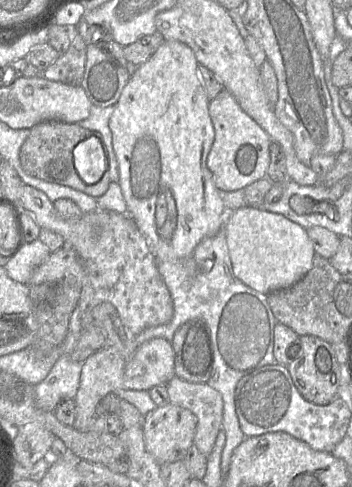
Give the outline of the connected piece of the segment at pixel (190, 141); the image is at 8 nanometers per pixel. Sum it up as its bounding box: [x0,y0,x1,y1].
[109,40,226,259]

